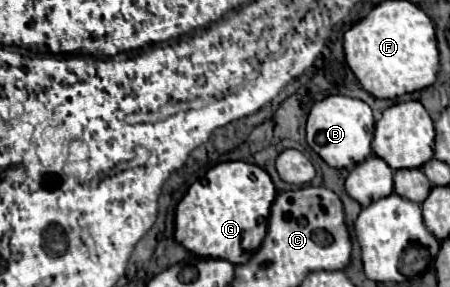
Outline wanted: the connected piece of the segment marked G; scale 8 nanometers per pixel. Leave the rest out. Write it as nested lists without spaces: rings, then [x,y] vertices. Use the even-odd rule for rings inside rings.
[[[225,161],[207,171],[207,185],[193,183],[175,209],[175,241],[199,257],[225,259],[243,265],[261,245],[267,217],[277,191],[261,167],[245,161]]]

